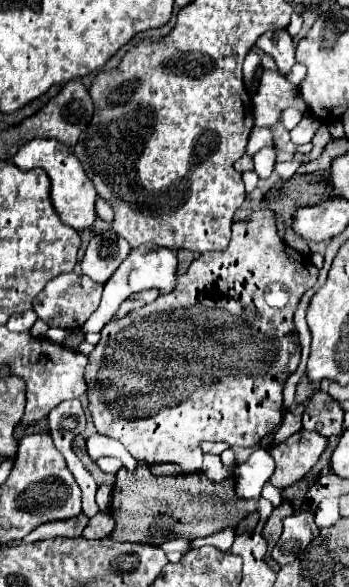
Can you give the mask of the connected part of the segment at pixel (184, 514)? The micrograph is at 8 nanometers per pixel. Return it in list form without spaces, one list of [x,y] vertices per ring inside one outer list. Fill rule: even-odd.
[[[139,464],[137,470],[129,472],[127,468],[121,468],[119,474],[115,476],[115,486],[113,486],[113,498],[111,498],[111,516],[115,518],[115,530],[111,534],[113,540],[119,542],[149,542],[149,544],[163,544],[175,538],[203,538],[209,536],[213,532],[217,532],[219,528],[231,524],[233,520],[223,518],[223,514],[229,512],[229,508],[223,508],[217,500],[219,498],[211,498],[207,494],[197,494],[197,486],[201,480],[197,480],[197,472],[195,474],[179,474],[175,476],[153,476],[147,464]]]

